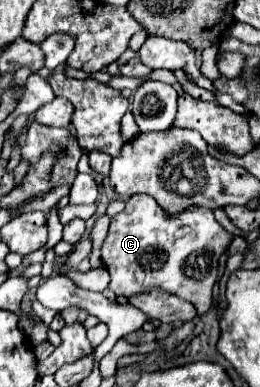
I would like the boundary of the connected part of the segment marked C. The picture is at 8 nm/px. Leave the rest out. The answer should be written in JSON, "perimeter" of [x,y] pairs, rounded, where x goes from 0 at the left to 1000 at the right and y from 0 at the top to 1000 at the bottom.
{"perimeter":[[[558,501],[504,506],[488,532],[419,584],[419,605],[388,641],[388,672],[427,729],[419,749],[450,765],[558,760],[596,744],[673,760],[735,780],[765,811],[796,806],[819,775],[819,739],[835,724],[842,667],[888,630],[881,605],[819,558],[804,537],[758,537],[696,553],[642,553],[619,532]]]}

